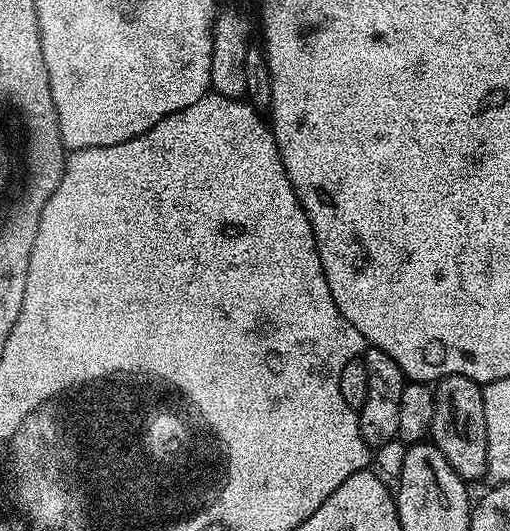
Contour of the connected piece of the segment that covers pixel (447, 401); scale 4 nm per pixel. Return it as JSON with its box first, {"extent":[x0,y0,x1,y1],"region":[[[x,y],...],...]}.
{"extent":[430,375,488,483],"region":[[[450,375],[441,377],[434,385],[434,423],[430,434],[431,444],[446,455],[446,463],[454,467],[459,477],[465,482],[473,483],[488,472],[488,452],[486,451],[486,415],[484,414],[484,391],[474,379],[466,379],[466,375]]]}

